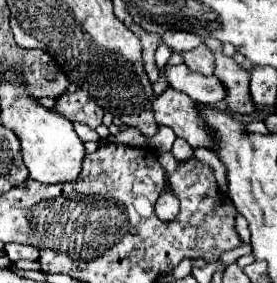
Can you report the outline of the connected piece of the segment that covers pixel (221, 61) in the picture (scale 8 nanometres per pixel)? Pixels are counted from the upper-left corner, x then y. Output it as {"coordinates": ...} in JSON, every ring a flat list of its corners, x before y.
{"coordinates":[[207,37,205,45,215,55,215,75,227,87,225,103,229,105,229,109,245,113,245,115,253,115,255,107,253,107,251,95,249,95,249,71,243,69,241,65,237,65,233,57,223,55,223,45,219,41,215,41,213,37]]}

